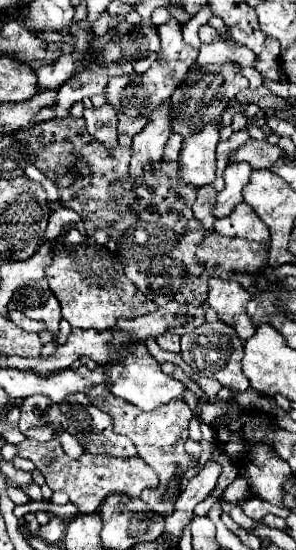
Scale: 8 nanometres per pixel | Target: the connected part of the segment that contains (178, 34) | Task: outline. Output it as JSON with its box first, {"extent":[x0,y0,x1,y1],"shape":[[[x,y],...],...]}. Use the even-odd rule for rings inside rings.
{"extent":[107,17,197,117],"shape":[[[171,17],[167,23],[157,27],[159,37],[161,37],[161,53],[159,59],[151,65],[151,71],[147,73],[133,73],[133,75],[121,75],[121,77],[113,77],[107,85],[107,103],[113,105],[115,109],[121,109],[125,115],[129,117],[147,117],[163,99],[169,99],[171,93],[179,87],[179,83],[183,83],[187,71],[193,67],[195,59],[197,59],[197,49],[193,49],[191,45],[187,45],[183,41],[183,25]]]}

